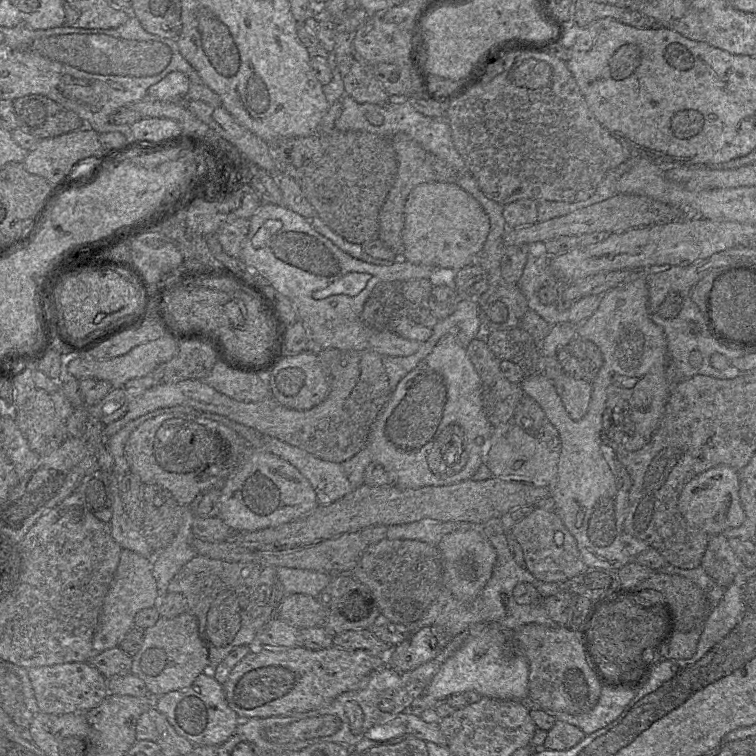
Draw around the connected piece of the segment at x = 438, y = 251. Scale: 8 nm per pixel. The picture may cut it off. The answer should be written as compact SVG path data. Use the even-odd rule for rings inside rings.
M423 183L415 187L406 200L400 258L414 264L460 270L477 260L489 231L487 213L457 183Z

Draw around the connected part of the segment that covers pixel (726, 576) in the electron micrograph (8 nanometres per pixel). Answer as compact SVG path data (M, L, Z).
M723 534L710 536L700 566L724 588L727 588L745 568Z

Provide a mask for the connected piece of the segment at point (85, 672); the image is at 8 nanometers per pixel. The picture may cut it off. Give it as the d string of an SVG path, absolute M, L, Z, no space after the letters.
M72 662L27 669L38 711L63 715L95 709L109 695L107 679L88 662Z

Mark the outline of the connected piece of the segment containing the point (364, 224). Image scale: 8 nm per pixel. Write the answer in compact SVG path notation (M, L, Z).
M333 129L267 143L279 172L296 180L317 216L333 231L355 244L378 239L379 213L398 170L390 137Z

